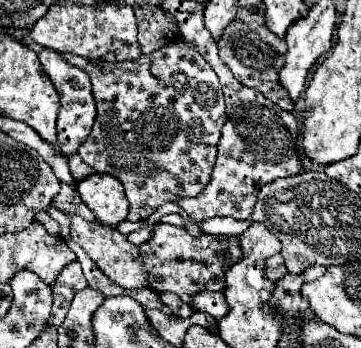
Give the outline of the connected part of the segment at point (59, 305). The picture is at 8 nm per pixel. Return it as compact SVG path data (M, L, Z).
M78 261L74 265L66 265L66 269L62 269L62 273L58 275L58 281L54 283L54 303L52 303L52 315L48 319L50 325L54 327L60 327L66 313L68 313L68 307L72 303L72 297L80 291L88 287L84 275L82 275L82 269L78 265Z

